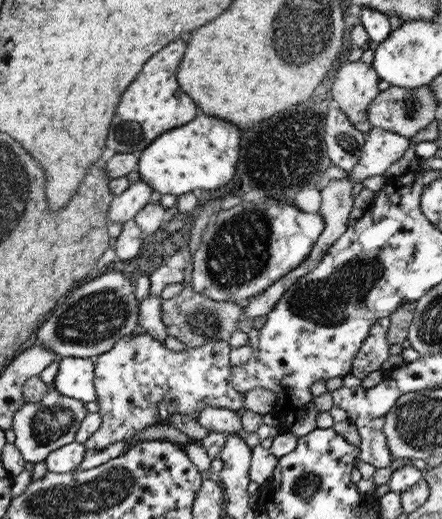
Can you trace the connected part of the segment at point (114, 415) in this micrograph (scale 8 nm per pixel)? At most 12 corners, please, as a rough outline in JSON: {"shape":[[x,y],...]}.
{"shape":[[126,336],[95,357],[87,449],[245,407],[230,344]]}

